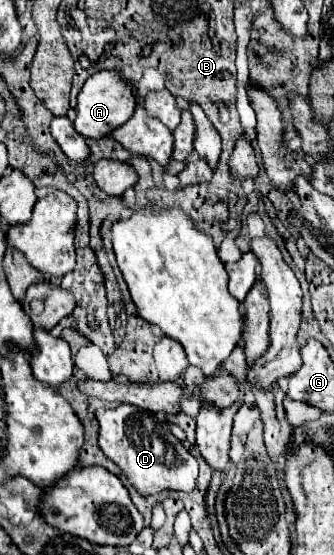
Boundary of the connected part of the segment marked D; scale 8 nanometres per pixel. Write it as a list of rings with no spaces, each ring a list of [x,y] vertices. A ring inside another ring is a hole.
[[[117,405],[115,409],[97,409],[95,413],[101,429],[99,429],[99,447],[101,451],[115,463],[121,467],[121,471],[127,475],[127,479],[133,483],[135,489],[139,489],[139,493],[143,495],[153,495],[159,493],[161,489],[177,489],[177,491],[191,491],[195,487],[197,481],[197,461],[195,457],[181,445],[179,439],[175,439],[165,425],[161,425],[161,421],[157,419],[155,413],[151,411],[143,411],[143,409],[135,409],[131,405]]]

